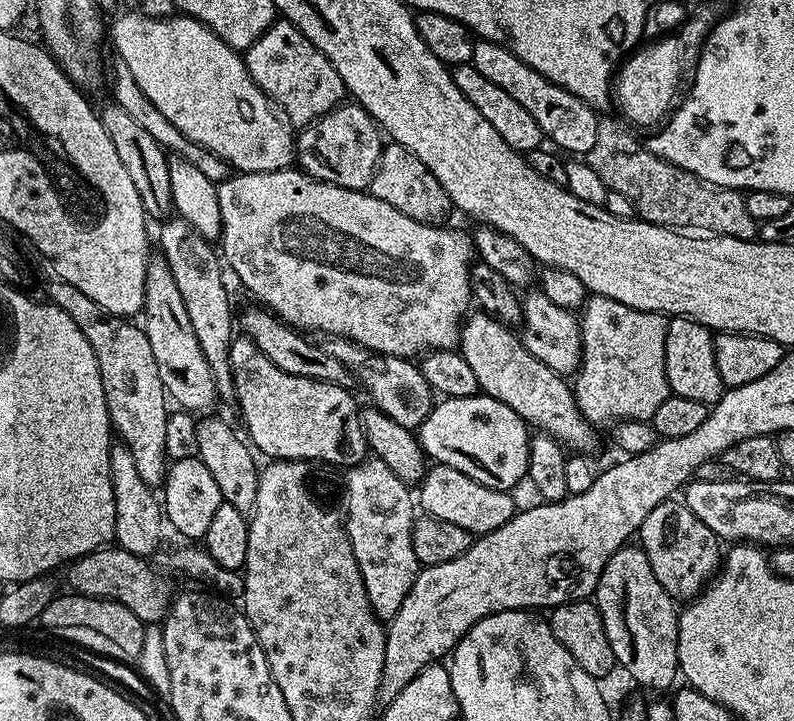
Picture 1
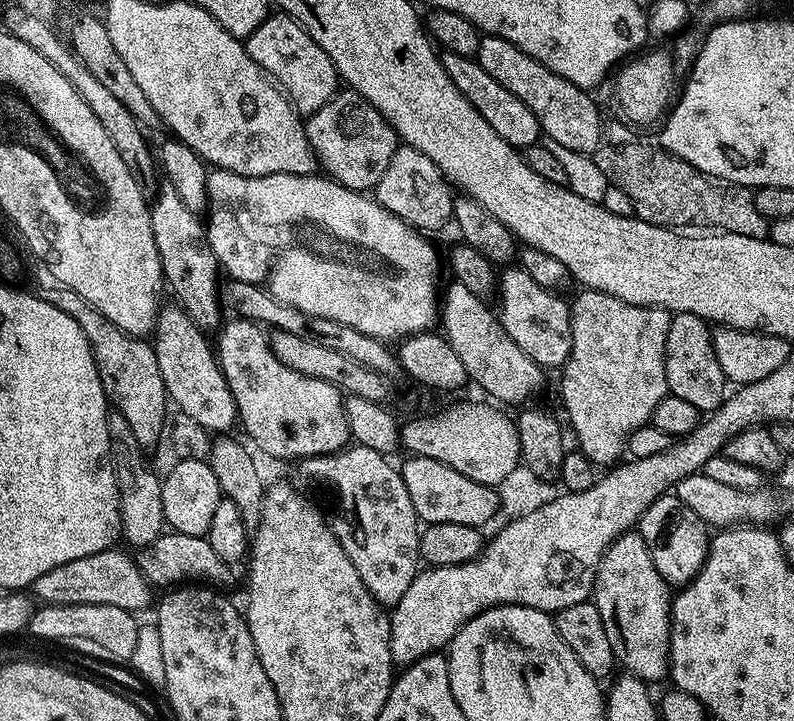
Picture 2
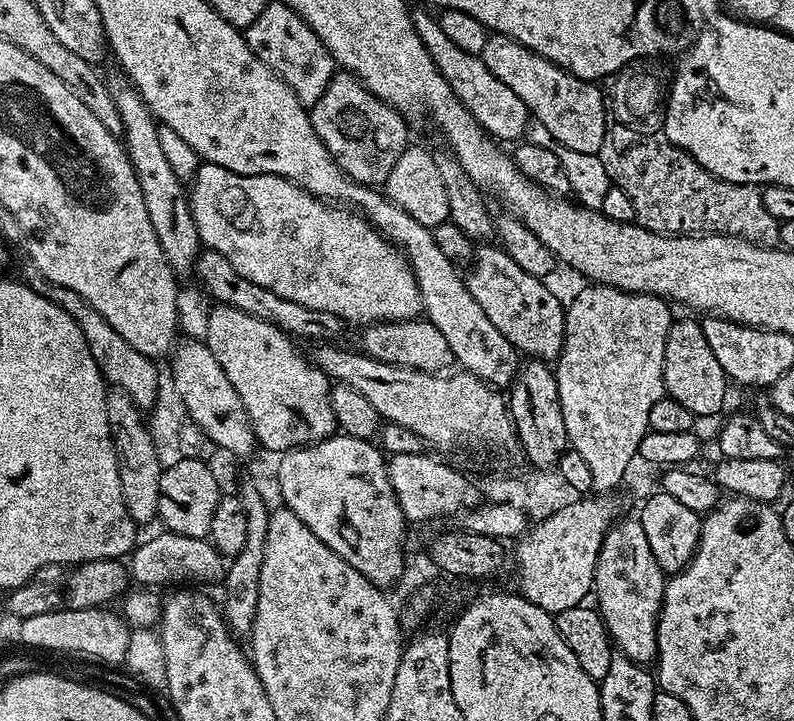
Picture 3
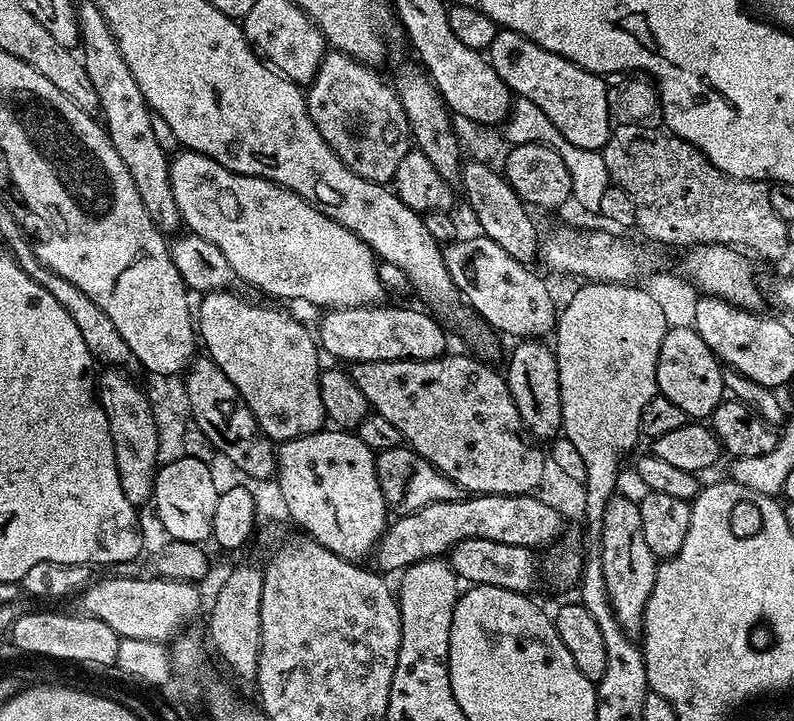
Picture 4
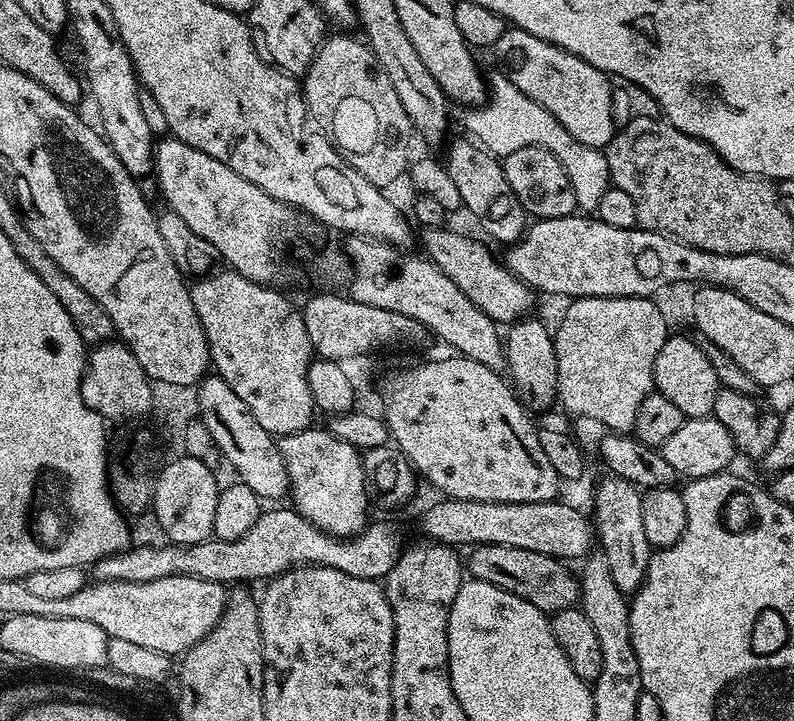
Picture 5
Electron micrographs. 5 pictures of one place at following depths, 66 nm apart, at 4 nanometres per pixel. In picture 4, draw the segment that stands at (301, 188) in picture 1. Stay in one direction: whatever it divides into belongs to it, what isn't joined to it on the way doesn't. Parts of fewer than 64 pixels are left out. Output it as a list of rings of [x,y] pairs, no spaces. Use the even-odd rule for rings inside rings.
[[[187,150],[177,151],[171,157],[170,186],[174,186],[174,200],[178,202],[183,227],[191,235],[214,242],[245,285],[252,287],[253,284],[280,300],[305,300],[308,304],[317,304],[320,310],[362,308],[383,301],[380,299],[386,293],[386,285],[381,269],[376,269],[378,257],[373,248],[366,246],[356,232],[346,230],[346,226],[307,204],[297,192],[261,176],[231,172],[214,162],[214,158]]]

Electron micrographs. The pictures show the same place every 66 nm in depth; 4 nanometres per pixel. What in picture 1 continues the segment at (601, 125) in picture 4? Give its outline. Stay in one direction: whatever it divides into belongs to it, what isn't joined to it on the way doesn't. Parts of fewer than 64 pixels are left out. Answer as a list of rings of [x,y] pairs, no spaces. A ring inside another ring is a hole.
[[[477,39],[473,43],[471,64],[474,66],[474,70],[478,70],[478,74],[482,74],[488,81],[494,82],[494,86],[506,90],[506,94],[510,94],[510,98],[515,98],[520,105],[526,106],[526,110],[530,110],[530,118],[534,118],[534,122],[538,122],[541,137],[548,139],[549,136],[557,144],[555,147],[561,153],[587,154],[590,146],[594,146],[594,138],[598,138],[601,117],[598,115],[597,109],[582,102],[582,98],[570,94],[570,90],[542,78],[542,74],[538,74],[538,70],[526,66],[526,62],[522,62],[510,50],[489,40]]]

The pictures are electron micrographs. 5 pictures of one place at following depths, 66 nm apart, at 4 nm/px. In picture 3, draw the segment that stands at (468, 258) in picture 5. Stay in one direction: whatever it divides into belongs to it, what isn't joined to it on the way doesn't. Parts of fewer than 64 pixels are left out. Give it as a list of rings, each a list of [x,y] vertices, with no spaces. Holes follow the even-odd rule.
[[[503,248],[475,249],[470,261],[472,269],[466,272],[466,283],[474,302],[482,306],[486,318],[494,322],[502,338],[510,342],[517,353],[528,358],[552,362],[559,357],[564,345],[564,314],[566,305],[558,302],[550,290],[546,290],[543,279],[534,274],[526,274],[514,258],[505,254]]]

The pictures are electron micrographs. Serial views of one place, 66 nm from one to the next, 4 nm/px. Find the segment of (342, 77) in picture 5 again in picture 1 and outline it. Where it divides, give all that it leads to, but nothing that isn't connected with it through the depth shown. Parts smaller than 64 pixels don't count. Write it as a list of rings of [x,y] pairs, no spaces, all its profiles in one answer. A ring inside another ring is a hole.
[[[341,102],[324,116],[299,129],[295,163],[299,171],[313,180],[334,186],[364,190],[371,185],[380,161],[382,133],[376,120],[355,102]]]

